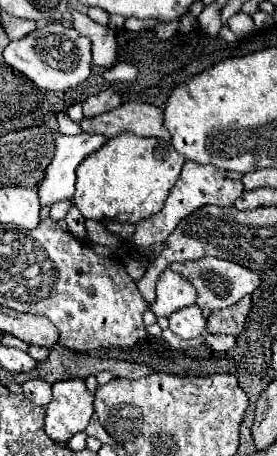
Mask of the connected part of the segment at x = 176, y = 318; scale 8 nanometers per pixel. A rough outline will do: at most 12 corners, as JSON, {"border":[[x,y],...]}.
{"border":[[198,305],[174,311],[176,350],[204,343],[206,317]]}

